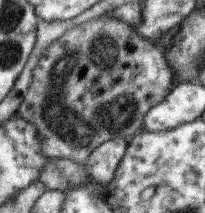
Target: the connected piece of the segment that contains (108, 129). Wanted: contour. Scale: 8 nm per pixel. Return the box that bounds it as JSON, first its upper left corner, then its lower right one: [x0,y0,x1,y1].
[17,16,175,164]

